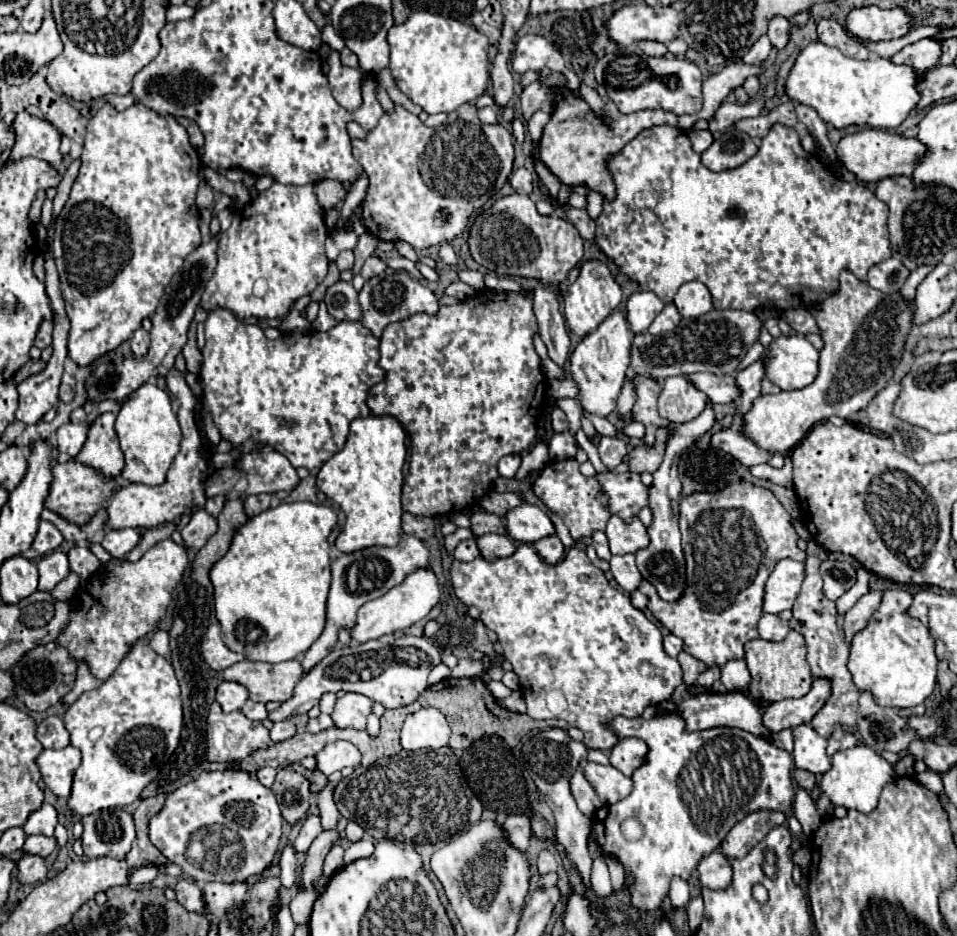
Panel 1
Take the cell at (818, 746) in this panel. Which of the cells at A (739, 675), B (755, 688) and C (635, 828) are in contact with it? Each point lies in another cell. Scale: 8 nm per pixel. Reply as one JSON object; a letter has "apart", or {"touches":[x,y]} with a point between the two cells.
{"A":"apart","B":"apart","C":{"touches":[792,760]}}

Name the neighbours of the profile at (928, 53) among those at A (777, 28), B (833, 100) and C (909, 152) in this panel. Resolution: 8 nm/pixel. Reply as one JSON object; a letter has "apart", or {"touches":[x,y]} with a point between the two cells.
{"A":"apart","B":{"touches":[906,65]},"C":"apart"}

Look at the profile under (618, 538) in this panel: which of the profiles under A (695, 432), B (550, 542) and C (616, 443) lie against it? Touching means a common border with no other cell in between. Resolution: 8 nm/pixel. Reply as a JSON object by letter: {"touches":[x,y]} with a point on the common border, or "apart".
{"A":{"touches":[649,541]},"B":"apart","C":"apart"}

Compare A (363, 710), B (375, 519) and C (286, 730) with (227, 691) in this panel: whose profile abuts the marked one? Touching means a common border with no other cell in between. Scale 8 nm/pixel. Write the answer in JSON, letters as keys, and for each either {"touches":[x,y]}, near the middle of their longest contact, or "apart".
{"A":"apart","B":"apart","C":"apart"}

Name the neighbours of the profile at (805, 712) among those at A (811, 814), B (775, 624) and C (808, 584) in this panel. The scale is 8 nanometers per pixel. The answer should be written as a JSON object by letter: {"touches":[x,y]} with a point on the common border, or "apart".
{"A":"apart","B":"apart","C":{"touches":[827,699]}}

